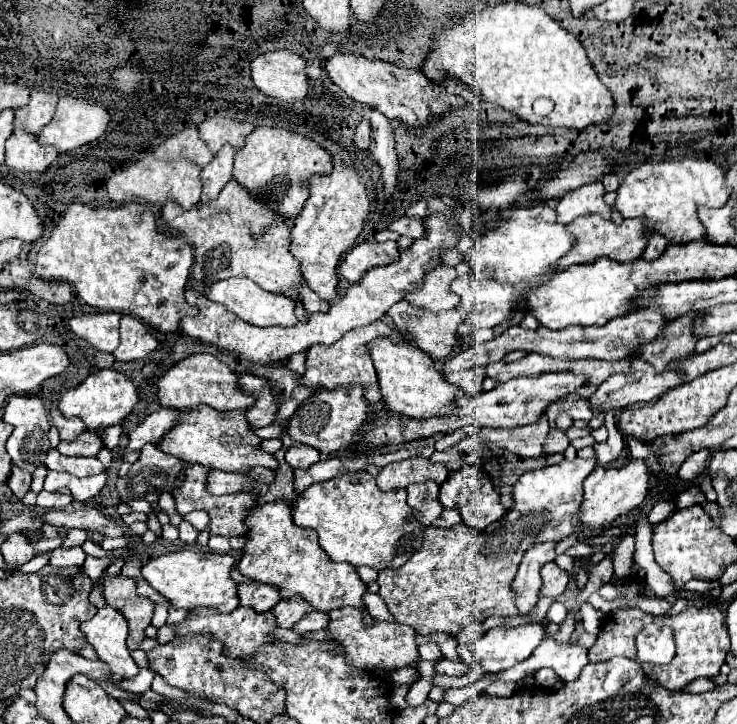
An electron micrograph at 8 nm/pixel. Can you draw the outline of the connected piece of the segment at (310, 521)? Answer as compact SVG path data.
M346 472L322 484L312 484L296 498L292 520L296 526L318 532L322 550L332 562L348 562L354 568L398 568L422 546L424 526L414 522L406 504L406 490L382 492L368 472Z

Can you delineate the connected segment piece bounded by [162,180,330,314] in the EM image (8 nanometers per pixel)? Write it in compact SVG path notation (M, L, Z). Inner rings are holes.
M230 180L222 188L220 196L210 204L198 202L194 208L184 210L174 202L166 202L166 206L162 208L162 222L168 228L172 228L174 234L186 238L186 242L194 250L194 266L192 266L194 280L210 286L230 276L246 276L268 292L300 294L304 298L306 314L326 312L330 304L322 302L314 292L310 292L310 288L302 280L298 260L294 260L292 254L288 252L292 220L276 222L276 226L272 226L258 240L250 238L250 234L258 232L262 226L274 220L274 216L276 214L270 214L266 204L258 202L248 190L244 190L234 180Z

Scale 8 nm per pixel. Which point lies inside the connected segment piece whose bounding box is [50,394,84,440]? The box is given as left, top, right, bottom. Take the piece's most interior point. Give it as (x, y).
(69, 428)

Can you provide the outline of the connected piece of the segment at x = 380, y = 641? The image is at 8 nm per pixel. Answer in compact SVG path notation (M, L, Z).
M340 608L328 612L328 626L324 628L328 632L328 640L344 648L346 660L350 666L358 666L362 670L396 670L402 666L408 666L410 662L418 660L418 644L416 644L416 632L412 626L398 624L398 622L378 622L374 620L372 626L366 626L362 622L364 610L360 608Z

